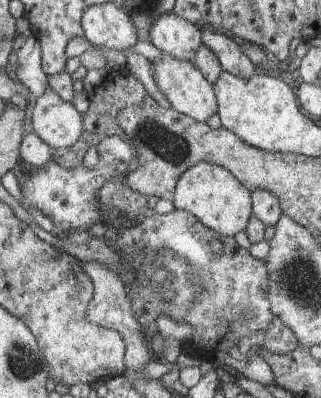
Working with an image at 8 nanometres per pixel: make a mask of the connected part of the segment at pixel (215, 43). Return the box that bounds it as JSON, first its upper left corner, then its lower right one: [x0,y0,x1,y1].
[201,29,260,78]

